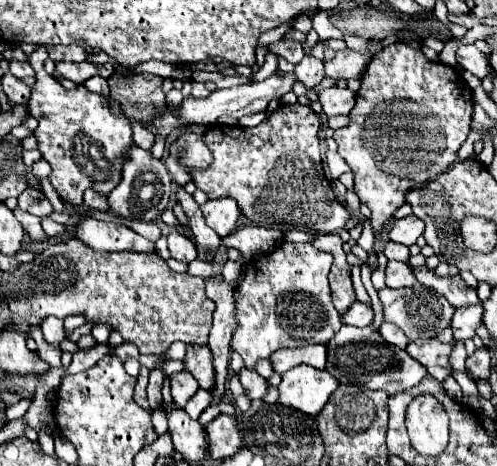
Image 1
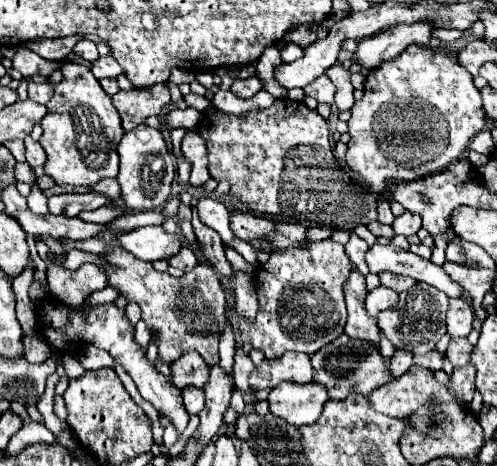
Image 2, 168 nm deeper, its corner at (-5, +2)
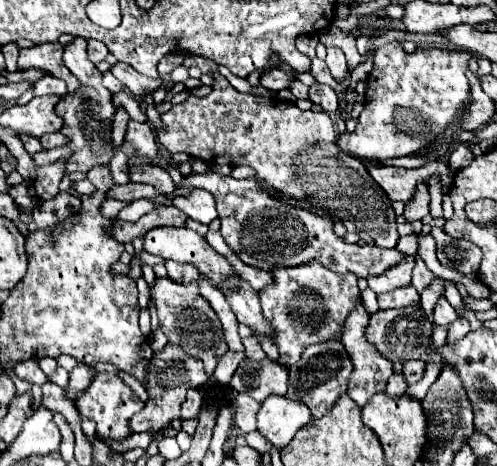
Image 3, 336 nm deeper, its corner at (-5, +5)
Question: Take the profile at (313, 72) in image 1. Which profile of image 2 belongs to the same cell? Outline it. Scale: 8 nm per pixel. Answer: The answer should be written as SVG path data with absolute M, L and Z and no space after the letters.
M320 76L318 80L314 80L312 84L308 84L304 88L306 96L316 98L318 102L326 102L326 104L334 104L334 86L330 84L330 80L326 76Z

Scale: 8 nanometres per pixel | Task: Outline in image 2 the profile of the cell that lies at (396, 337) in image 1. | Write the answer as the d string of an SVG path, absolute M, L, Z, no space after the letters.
M396 350L392 364L390 364L390 374L392 378L400 378L404 372L408 372L412 366L412 354L404 352L404 350Z

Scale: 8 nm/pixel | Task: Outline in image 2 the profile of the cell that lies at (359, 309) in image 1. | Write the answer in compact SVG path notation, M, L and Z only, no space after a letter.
M380 286L372 292L368 292L368 298L366 298L366 308L368 308L368 314L370 316L376 316L378 312L382 310L388 310L388 308L394 308L398 302L398 294Z

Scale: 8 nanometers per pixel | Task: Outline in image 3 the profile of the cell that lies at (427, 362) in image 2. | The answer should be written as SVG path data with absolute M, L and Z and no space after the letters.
M422 359L420 361L406 361L404 363L404 375L406 375L408 385L412 385L412 383L416 383L416 381L422 379L424 367L426 367L426 363Z

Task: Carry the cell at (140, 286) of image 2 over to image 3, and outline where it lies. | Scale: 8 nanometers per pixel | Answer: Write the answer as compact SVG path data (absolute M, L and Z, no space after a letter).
M156 277L154 285L150 285L150 299L158 311L158 319L162 323L162 333L170 343L178 343L186 353L198 357L204 363L208 375L214 373L218 359L228 351L224 345L224 331L220 329L220 319L216 311L204 297L200 297L200 281L192 285L180 285L170 277Z

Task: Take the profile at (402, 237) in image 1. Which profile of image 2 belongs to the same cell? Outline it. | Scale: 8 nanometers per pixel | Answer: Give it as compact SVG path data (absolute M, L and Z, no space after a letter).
M404 212L402 216L398 216L392 224L394 232L396 234L402 234L402 236L412 236L416 234L420 228L422 228L422 218L418 214L412 214L412 212Z

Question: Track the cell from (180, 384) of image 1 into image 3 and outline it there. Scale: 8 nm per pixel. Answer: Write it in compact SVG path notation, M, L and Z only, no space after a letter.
M188 389L188 397L182 405L182 419L194 419L200 411L200 405L202 405L202 395L196 391L196 389Z

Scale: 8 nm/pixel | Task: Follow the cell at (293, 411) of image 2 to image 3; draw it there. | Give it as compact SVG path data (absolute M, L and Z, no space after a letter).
M284 395L268 397L258 411L258 429L276 449L288 445L296 431L308 423L310 409L302 401L292 401Z

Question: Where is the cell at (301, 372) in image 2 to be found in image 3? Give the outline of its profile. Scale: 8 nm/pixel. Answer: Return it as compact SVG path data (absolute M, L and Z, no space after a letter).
M244 359L232 381L230 387L238 393L248 393L258 403L262 403L268 395L284 395L288 389L288 367L280 365L278 361L264 359L264 361L248 361Z

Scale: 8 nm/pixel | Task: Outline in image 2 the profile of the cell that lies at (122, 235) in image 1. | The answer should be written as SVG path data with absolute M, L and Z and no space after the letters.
M162 226L136 228L118 236L118 242L136 258L146 262L170 260L182 248L182 238L178 234L168 234Z

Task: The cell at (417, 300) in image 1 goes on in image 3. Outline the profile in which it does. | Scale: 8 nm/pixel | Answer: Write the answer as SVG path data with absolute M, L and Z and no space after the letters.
M416 305L416 309L388 309L378 311L370 317L366 337L370 343L378 347L384 357L388 357L392 363L404 363L408 359L422 359L432 343L432 331L434 323L422 313L422 305Z

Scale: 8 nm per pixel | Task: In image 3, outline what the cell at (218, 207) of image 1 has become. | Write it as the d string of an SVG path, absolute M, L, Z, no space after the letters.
M194 189L192 195L176 197L172 203L180 211L184 211L190 219L194 219L198 223L204 223L204 225L210 225L218 217L214 197L212 197L212 193L208 193L204 189Z

